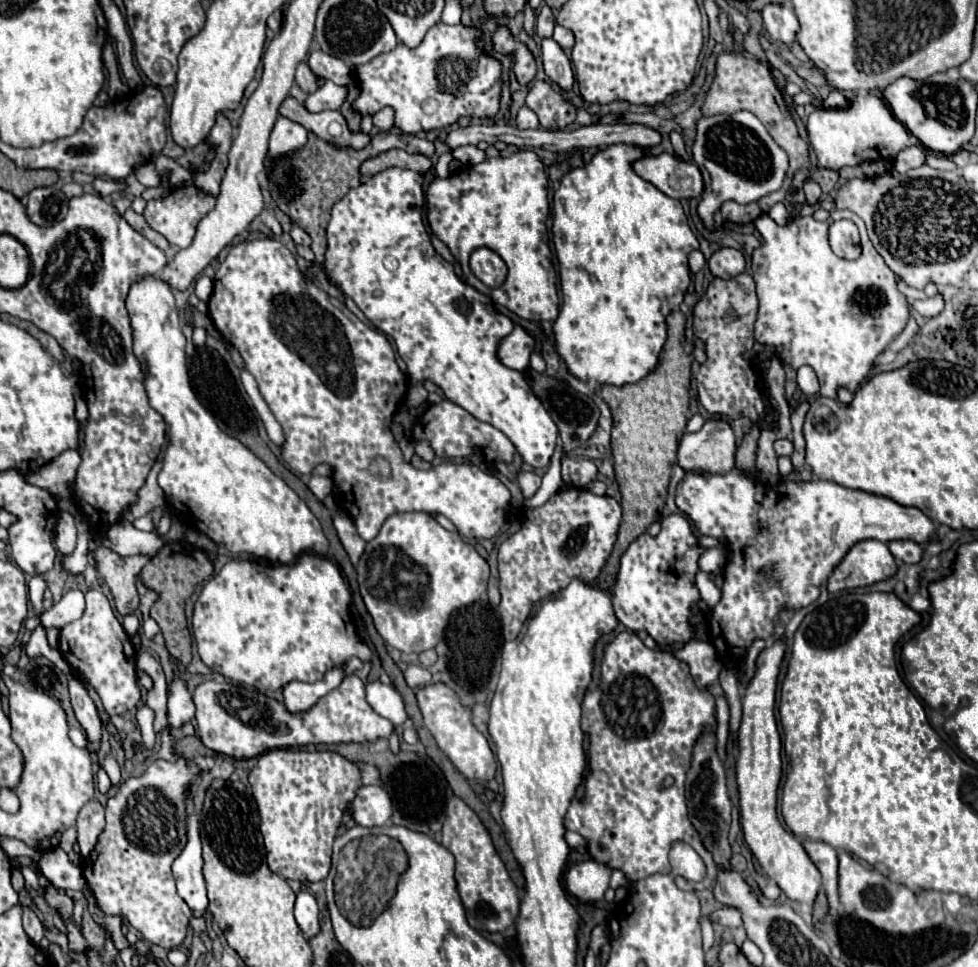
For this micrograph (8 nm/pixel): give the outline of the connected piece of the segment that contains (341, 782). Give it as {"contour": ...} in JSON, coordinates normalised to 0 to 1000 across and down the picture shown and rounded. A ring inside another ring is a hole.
{"contour":[[[307,774],[281,775],[265,783],[263,793],[255,801],[255,810],[267,841],[267,861],[271,868],[275,899],[291,909],[304,909],[308,913],[332,909],[338,899],[338,874],[347,859],[349,845],[353,843],[357,828],[363,824],[363,818],[369,812],[367,793],[336,777],[318,779]]]}

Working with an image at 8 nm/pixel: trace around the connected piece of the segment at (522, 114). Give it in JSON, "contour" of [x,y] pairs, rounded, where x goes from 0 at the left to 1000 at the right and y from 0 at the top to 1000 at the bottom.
{"contour":[[[535,109],[535,111],[531,113],[531,117],[529,117],[527,129],[529,129],[531,133],[549,133],[549,131],[551,131],[551,123],[549,123],[549,119],[547,119],[541,111]]]}

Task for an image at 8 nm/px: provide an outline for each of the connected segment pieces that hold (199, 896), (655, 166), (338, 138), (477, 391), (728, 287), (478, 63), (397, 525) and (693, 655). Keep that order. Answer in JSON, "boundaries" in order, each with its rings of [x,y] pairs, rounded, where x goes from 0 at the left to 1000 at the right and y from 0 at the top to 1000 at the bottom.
{"boundaries":[[[[191,826],[191,872],[177,892],[177,905],[181,911],[183,926],[191,932],[201,948],[212,942],[212,919],[208,909],[208,886],[203,870],[203,849],[197,826]]],[[[660,160],[647,169],[647,175],[653,183],[668,189],[672,195],[688,206],[713,206],[719,200],[715,175],[690,160]]],[[[293,98],[285,111],[285,117],[296,121],[298,125],[308,127],[310,131],[314,131],[314,135],[322,138],[324,142],[328,142],[340,150],[371,154],[377,148],[377,140],[373,140],[369,135],[359,138],[355,123],[349,119],[349,115],[318,117],[316,113],[310,113],[310,107],[306,107],[302,100]]],[[[400,173],[359,195],[340,212],[334,233],[332,284],[340,295],[349,295],[349,301],[363,311],[388,342],[402,351],[408,369],[416,375],[420,396],[443,394],[459,415],[480,425],[486,433],[514,446],[539,481],[545,485],[559,483],[570,460],[570,440],[543,406],[535,386],[518,382],[508,371],[508,357],[525,342],[525,334],[508,324],[496,305],[475,295],[463,282],[463,274],[447,266],[433,231],[433,212],[433,181],[420,175]]],[[[758,282],[749,289],[729,289],[723,297],[723,303],[709,320],[709,344],[721,353],[723,375],[713,384],[713,404],[717,419],[727,429],[737,429],[747,435],[758,427],[768,435],[776,433],[776,427],[782,423],[778,413],[776,386],[770,377],[760,371],[760,363],[770,359],[770,336],[774,328],[774,305],[772,291],[768,284]]],[[[447,24],[437,32],[428,49],[418,51],[416,47],[408,44],[402,53],[390,55],[388,59],[379,61],[375,67],[365,69],[365,82],[367,82],[369,98],[361,107],[361,111],[369,119],[375,119],[375,117],[385,117],[394,109],[400,109],[404,113],[404,131],[408,131],[412,138],[451,133],[467,127],[469,121],[504,121],[510,115],[512,65],[492,55],[490,32],[484,28],[473,28],[473,26],[461,28],[461,26]]],[[[402,531],[394,537],[388,553],[375,562],[365,595],[369,617],[392,663],[410,675],[430,675],[443,671],[453,661],[463,632],[486,624],[498,611],[500,584],[469,551],[453,547],[445,537],[435,537],[435,531]]],[[[711,659],[702,663],[696,671],[692,671],[688,677],[704,688],[707,700],[711,702],[715,713],[721,713],[723,708],[731,706],[739,692],[731,669],[725,663],[715,663]]]]}

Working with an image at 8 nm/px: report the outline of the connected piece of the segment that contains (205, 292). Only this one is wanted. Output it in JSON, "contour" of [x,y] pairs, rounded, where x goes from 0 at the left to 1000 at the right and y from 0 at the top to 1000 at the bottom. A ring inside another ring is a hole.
{"contour":[[[210,282],[203,284],[201,291],[199,291],[199,305],[201,305],[206,311],[212,311],[216,303],[218,303],[218,289],[212,286]]]}

